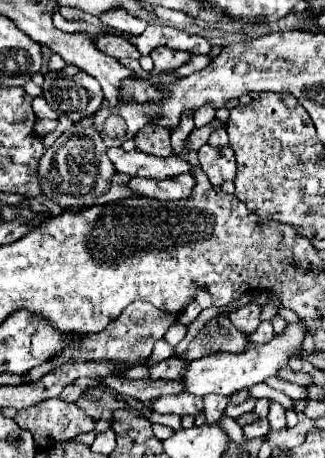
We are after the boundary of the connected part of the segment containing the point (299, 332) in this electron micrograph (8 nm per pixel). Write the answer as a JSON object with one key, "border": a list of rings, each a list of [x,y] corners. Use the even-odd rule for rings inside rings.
{"border":[[[302,321],[288,323],[284,327],[282,335],[274,335],[264,345],[250,343],[250,347],[246,347],[246,351],[242,351],[242,355],[212,353],[212,355],[200,357],[196,361],[190,361],[190,365],[186,367],[186,375],[182,379],[186,385],[186,391],[192,395],[200,395],[200,397],[208,395],[208,393],[218,393],[218,395],[228,397],[234,391],[248,389],[256,383],[264,383],[268,377],[276,377],[278,371],[290,363],[290,359],[300,359],[302,363],[308,363],[302,355],[302,343],[304,343],[306,333],[308,333],[306,323],[302,323]]]}

